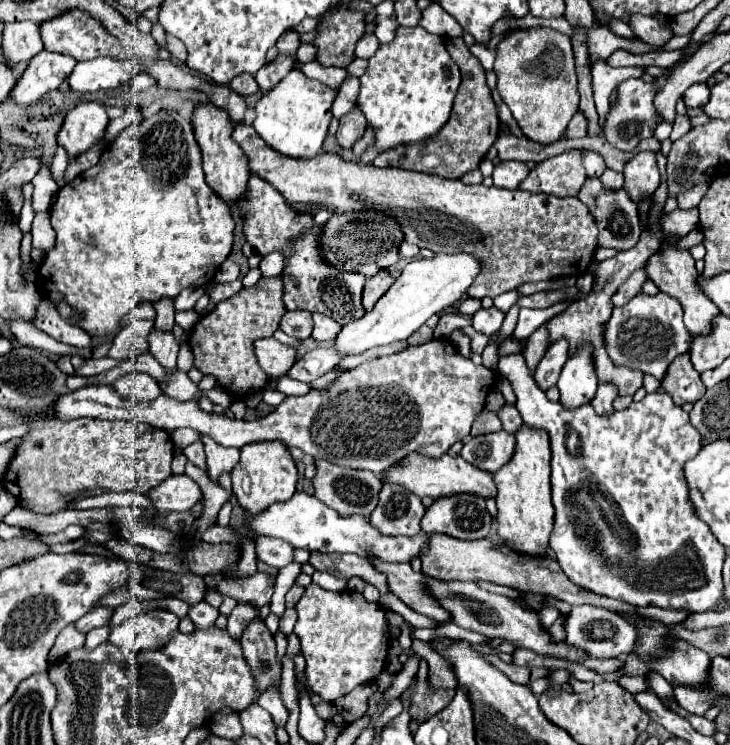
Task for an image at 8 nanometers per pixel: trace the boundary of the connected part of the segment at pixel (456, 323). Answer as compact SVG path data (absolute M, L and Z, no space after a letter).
M446 314L440 317L433 330L434 339L449 339L455 329L471 326L472 320L468 316L460 314Z

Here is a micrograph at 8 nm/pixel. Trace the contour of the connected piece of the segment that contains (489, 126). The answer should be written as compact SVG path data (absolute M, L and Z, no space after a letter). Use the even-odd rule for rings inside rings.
M461 37L449 39L447 41L447 51L451 55L451 59L459 65L461 69L461 85L459 91L455 95L455 103L453 103L453 111L451 111L451 119L445 123L445 127L439 131L439 135L435 139L417 143L417 145L407 145L407 147L397 147L391 151L381 153L375 159L375 167L397 167L397 169L407 169L407 171L421 171L421 173L433 173L445 179L461 179L461 175L465 175L471 169L477 169L479 163L483 161L485 153L489 151L489 147L495 143L497 135L499 135L499 117L497 117L497 109L495 103L491 99L491 91L485 83L485 69L481 67L481 63L469 53L465 41ZM435 153L441 157L441 165L429 169L421 163L423 155Z

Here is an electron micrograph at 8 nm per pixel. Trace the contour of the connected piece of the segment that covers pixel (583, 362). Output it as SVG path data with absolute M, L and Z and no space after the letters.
M589 345L581 347L581 351L565 363L557 389L561 393L559 403L569 409L581 407L593 399L597 391L597 375Z

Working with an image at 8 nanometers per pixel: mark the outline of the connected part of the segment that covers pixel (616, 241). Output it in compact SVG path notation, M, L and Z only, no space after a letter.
M587 177L581 187L581 195L577 199L581 203L585 203L591 211L591 215L595 217L595 223L599 229L599 247L613 247L613 249L625 251L637 243L643 229L641 229L637 207L633 205L633 201L629 199L625 189L605 189L599 179Z

